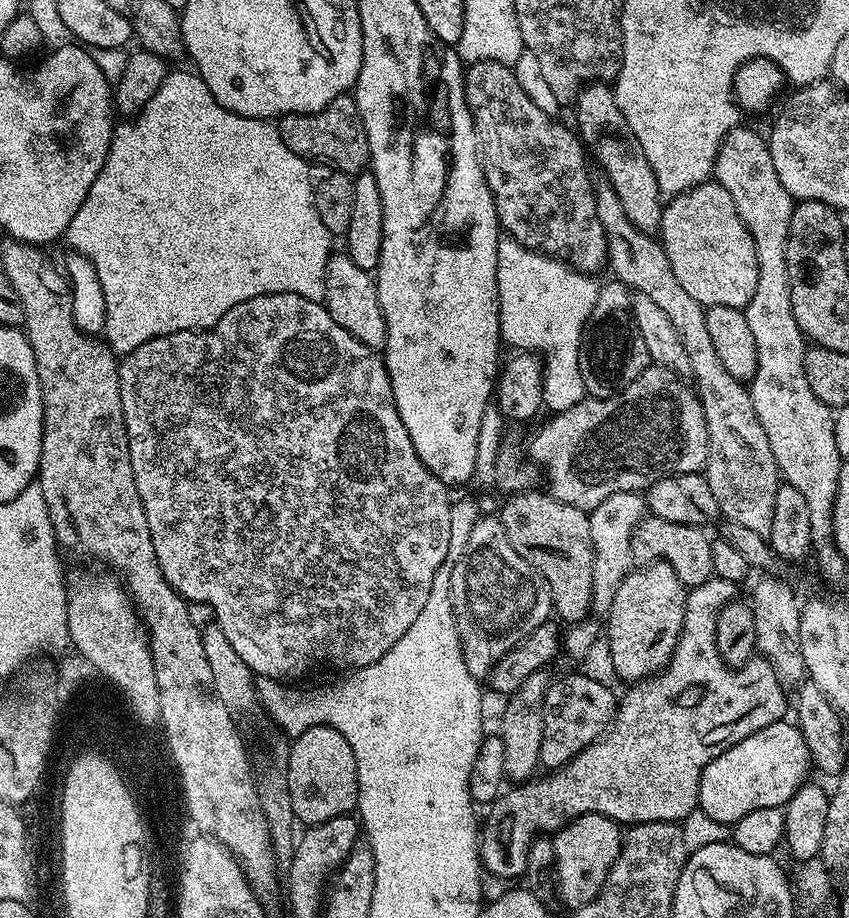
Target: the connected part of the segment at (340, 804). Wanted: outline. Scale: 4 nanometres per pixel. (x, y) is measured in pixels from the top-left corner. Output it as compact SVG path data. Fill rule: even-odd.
M328 724L310 726L301 736L291 741L288 749L288 780L293 814L304 826L330 822L330 818L347 816L358 802L358 766L354 750L350 750L350 742L346 742L346 738L342 738L342 734L338 734L338 730L334 730Z

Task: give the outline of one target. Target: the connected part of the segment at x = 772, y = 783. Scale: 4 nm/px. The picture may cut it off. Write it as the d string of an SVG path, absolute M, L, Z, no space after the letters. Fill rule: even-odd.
M787 719L775 720L770 726L730 746L730 750L706 766L700 775L698 808L715 822L737 824L746 818L746 814L750 814L750 810L783 808L806 783L808 771L813 771L813 768L812 755L799 727Z

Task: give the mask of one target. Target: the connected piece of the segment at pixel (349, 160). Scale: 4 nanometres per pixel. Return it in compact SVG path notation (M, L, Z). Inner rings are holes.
M345 94L334 98L334 102L317 112L291 112L288 116L279 117L278 127L282 142L286 142L294 154L303 156L309 162L333 164L349 174L359 174L369 167L366 126L362 122L362 114L358 114L355 95Z

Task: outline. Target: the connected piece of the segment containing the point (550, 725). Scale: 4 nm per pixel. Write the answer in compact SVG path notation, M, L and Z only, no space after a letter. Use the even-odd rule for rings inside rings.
M564 676L561 680L553 679L544 695L544 733L540 763L545 769L555 770L563 764L569 764L586 746L599 740L608 731L612 717L616 715L618 696L615 696L606 685L592 676Z

